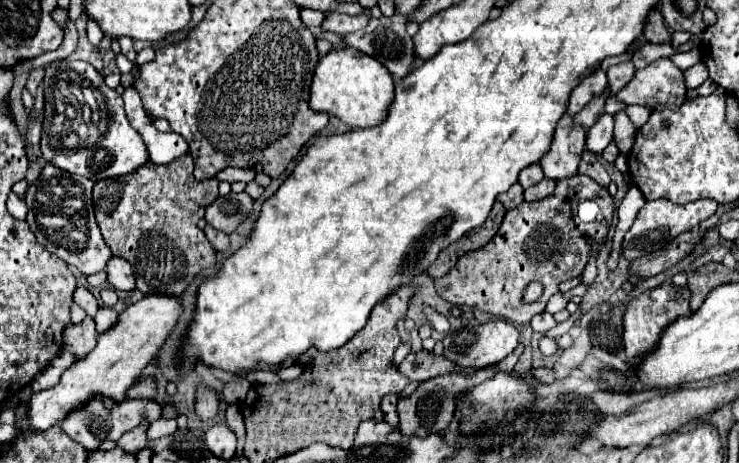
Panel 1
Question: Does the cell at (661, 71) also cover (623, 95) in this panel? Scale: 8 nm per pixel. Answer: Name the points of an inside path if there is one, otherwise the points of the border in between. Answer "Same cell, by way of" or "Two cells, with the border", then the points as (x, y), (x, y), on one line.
Same cell, by way of (642, 88)

